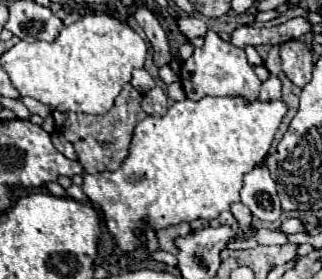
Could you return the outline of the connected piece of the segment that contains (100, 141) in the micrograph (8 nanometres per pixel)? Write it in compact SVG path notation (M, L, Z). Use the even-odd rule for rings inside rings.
M127 83L123 91L119 93L113 109L105 115L85 115L85 113L63 113L55 111L53 119L57 125L57 131L75 145L77 157L87 173L101 173L101 171L117 171L125 157L129 155L129 143L133 137L133 129L139 121L143 121L147 115L141 109L141 93Z

